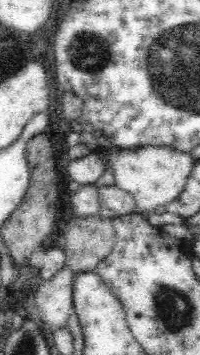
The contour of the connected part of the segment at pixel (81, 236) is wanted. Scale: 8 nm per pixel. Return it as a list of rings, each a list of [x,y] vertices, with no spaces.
[[[99,215],[71,219],[65,237],[67,265],[74,273],[97,272],[99,263],[110,255],[116,243],[112,218]]]

